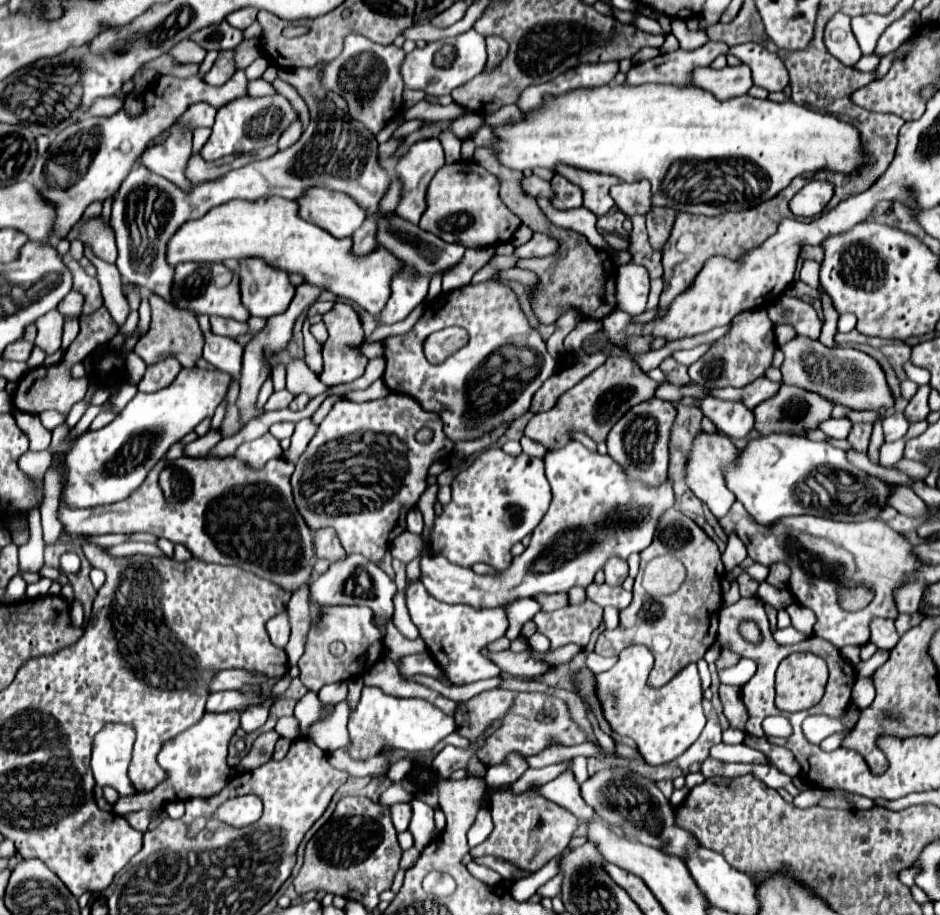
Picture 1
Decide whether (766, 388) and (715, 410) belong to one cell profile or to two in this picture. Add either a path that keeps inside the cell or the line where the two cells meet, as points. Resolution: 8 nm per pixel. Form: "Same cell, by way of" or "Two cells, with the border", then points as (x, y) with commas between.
Two cells, with the border (708, 396), (714, 397), (716, 400), (741, 401), (741, 403), (743, 403), (743, 405), (747, 407), (747, 409), (753, 410)

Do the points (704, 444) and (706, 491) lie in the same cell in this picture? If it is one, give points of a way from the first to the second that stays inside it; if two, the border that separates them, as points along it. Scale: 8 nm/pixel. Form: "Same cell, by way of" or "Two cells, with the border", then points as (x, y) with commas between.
Same cell, by way of (704, 468)

